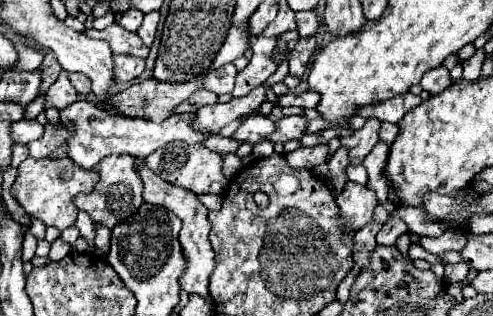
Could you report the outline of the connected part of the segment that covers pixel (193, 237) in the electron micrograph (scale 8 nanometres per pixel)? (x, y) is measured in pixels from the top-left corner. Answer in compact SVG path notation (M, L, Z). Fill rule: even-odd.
M139 159L139 167L137 167L143 183L145 183L145 189L143 189L143 199L147 203L163 203L163 207L167 207L171 213L175 213L181 221L183 221L183 227L181 227L181 233L179 233L179 243L183 247L183 255L187 259L187 267L181 275L181 289L187 291L187 293L199 293L203 295L205 299L209 299L209 275L215 267L215 253L211 249L211 243L209 243L209 221L207 221L207 207L199 203L199 199L195 197L195 193L191 191L185 191L185 189L179 189L175 185L169 185L165 183L159 175L151 173L151 169L145 165L143 159Z

